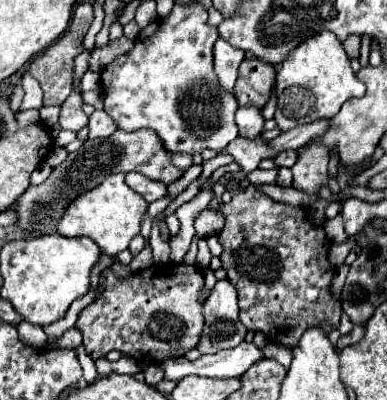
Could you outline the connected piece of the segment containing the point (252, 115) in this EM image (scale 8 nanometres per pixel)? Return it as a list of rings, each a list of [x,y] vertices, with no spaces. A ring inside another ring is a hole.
[[[244,105],[236,111],[236,125],[240,129],[242,139],[254,139],[260,137],[264,131],[264,117],[252,105]]]

